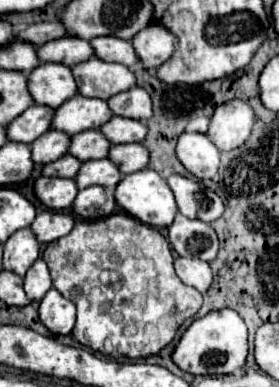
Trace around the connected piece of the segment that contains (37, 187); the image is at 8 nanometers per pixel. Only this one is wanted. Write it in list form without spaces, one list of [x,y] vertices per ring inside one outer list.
[[[39,177],[33,185],[35,197],[53,211],[67,211],[77,197],[77,185],[73,179],[59,177]]]

